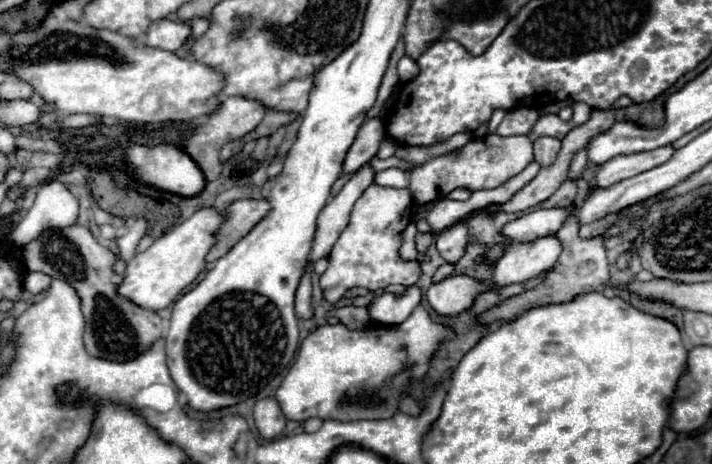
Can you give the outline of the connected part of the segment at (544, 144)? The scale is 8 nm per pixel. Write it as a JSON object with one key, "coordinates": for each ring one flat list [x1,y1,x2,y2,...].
{"coordinates":[[540,138,534,142,534,158,540,166,552,164,560,152,560,140,558,138]]}

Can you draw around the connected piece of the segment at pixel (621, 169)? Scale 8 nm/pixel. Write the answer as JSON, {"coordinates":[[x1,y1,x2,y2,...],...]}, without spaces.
{"coordinates":[[662,146,662,148,650,150,650,152,616,156,598,166,598,172,596,172,596,178,592,180,592,184,596,188,608,188,616,182,622,182,626,178,632,178,640,172,646,172,646,170,652,170,652,168,664,164,664,160,668,160,668,156,672,156,672,152,674,152,672,146]]}

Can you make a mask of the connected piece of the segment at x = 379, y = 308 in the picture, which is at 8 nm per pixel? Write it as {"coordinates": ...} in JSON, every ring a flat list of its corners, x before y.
{"coordinates":[[410,286,402,296,388,294,388,292,384,292,382,296,376,296,370,302,368,314,370,314,370,320,376,324,396,326,396,324,402,324,418,304,420,304,420,288]]}

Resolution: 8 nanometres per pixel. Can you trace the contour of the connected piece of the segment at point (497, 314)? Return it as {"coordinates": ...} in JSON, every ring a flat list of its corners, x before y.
{"coordinates":[[570,214,564,222,564,226,558,230,558,238,564,246,558,262,554,264,554,268,550,268,550,272,546,274,546,278,536,284,534,288,518,294,518,296,512,296,496,306,492,306,490,310,486,310,484,314,478,316,478,322,484,324,484,326,490,326,492,322,510,322,510,320,516,320,516,316,524,310,530,310,534,306,546,306,546,304,560,304,560,302,568,302,568,300,574,300,574,296,580,296,584,294,586,290,594,290,594,288,600,288,600,286,608,286,610,284,610,274,608,274,608,262,606,262,606,248,604,248,604,242,606,238,604,236,598,236,598,238,592,238,592,240,580,240,578,236,578,218,576,214]]}

